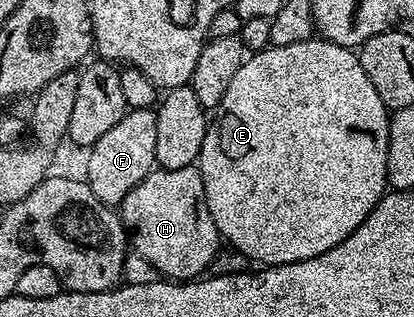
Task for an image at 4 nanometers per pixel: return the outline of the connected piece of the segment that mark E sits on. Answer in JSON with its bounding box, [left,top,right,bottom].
[197,44,391,267]

